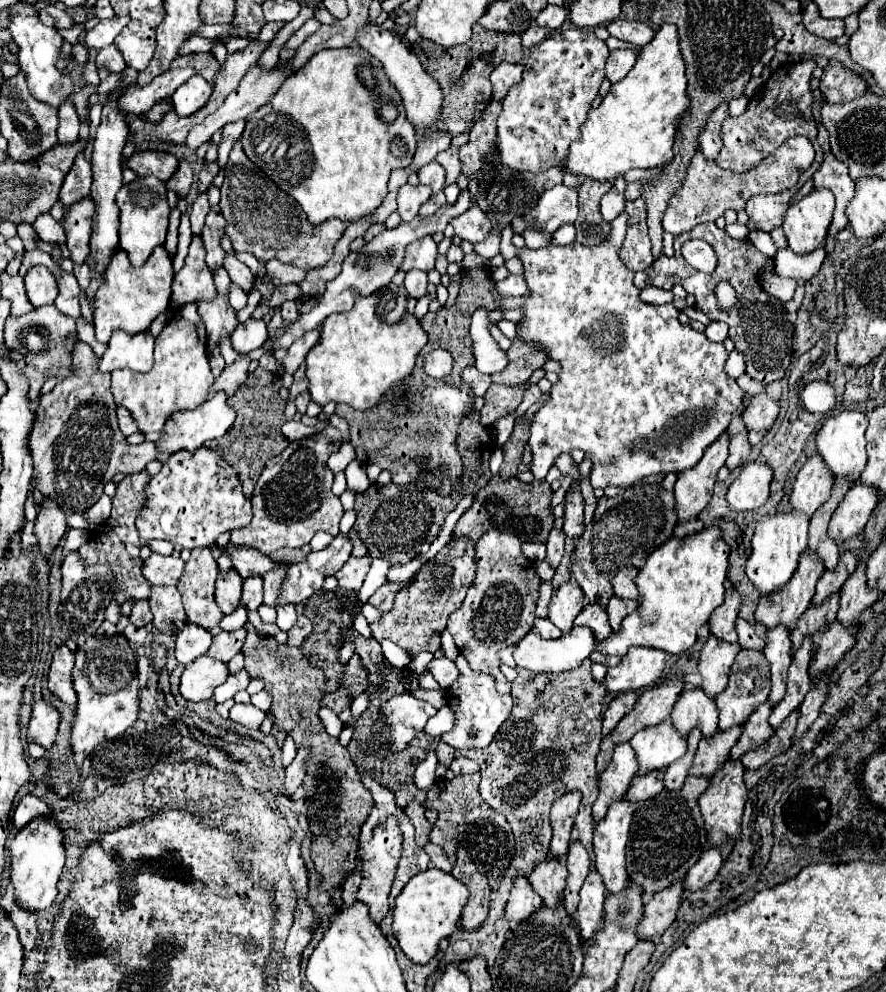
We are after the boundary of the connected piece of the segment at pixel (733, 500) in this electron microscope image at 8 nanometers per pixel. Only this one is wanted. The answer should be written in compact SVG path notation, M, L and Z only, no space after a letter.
M749 461L743 465L739 477L729 485L727 501L733 511L751 511L769 499L769 483L773 471L763 461Z

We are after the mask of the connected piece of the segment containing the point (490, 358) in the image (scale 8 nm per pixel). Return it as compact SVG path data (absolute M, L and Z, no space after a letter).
M477 311L471 321L471 339L473 339L473 353L475 353L475 367L481 373L493 375L507 367L505 351L495 343L495 339L487 333L491 321L487 319L487 311Z

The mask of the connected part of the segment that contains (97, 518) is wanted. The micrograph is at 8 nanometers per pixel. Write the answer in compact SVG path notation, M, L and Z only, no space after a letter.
M101 495L101 499L83 517L87 519L87 523L99 525L99 523L105 523L107 521L107 515L109 513L111 513L111 497Z

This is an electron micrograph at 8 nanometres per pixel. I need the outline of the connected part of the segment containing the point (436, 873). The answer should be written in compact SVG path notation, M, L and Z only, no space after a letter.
M431 867L411 877L403 891L397 895L393 909L391 929L395 939L399 941L401 951L417 965L429 963L437 953L439 941L449 937L459 927L459 917L463 905L467 903L467 897L467 887L461 881L457 881L451 873L445 873L437 867Z

